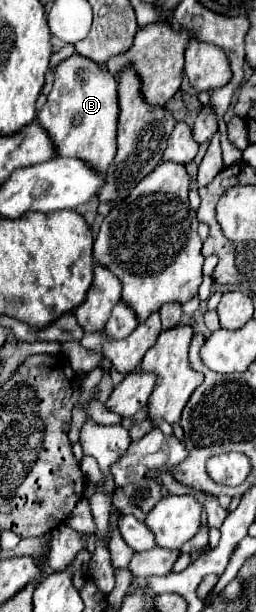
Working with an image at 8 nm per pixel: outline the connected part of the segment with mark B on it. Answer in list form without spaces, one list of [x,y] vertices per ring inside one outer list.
[[[83,55],[67,57],[53,69],[53,75],[53,89],[37,113],[41,127],[51,135],[59,155],[77,157],[99,171],[107,171],[117,151],[119,95],[115,75],[111,75],[105,65],[83,59]]]

